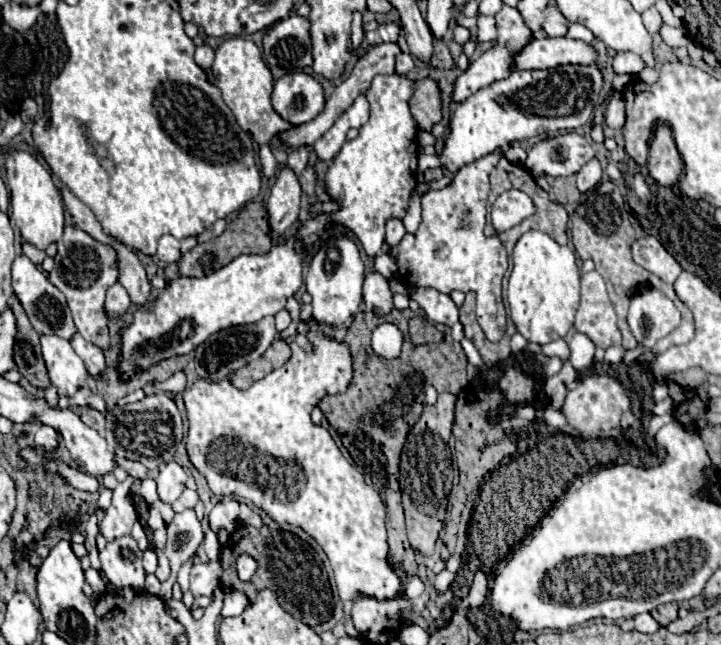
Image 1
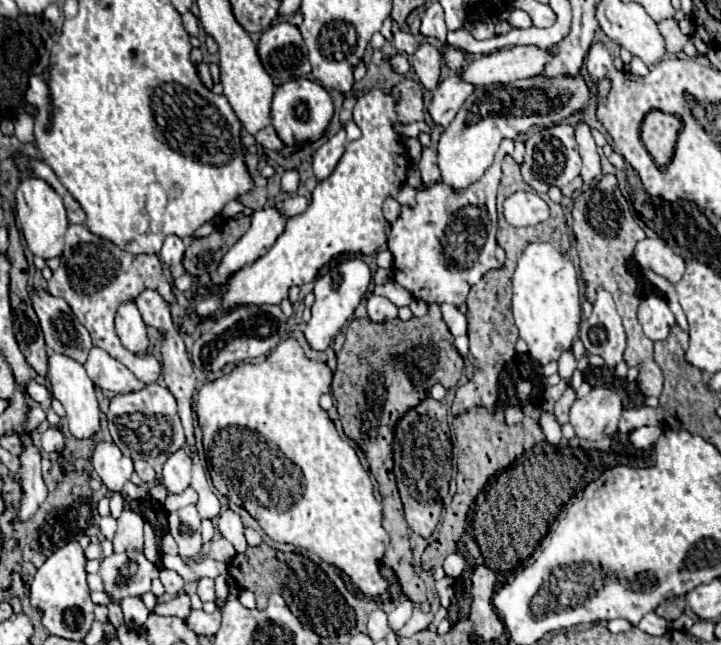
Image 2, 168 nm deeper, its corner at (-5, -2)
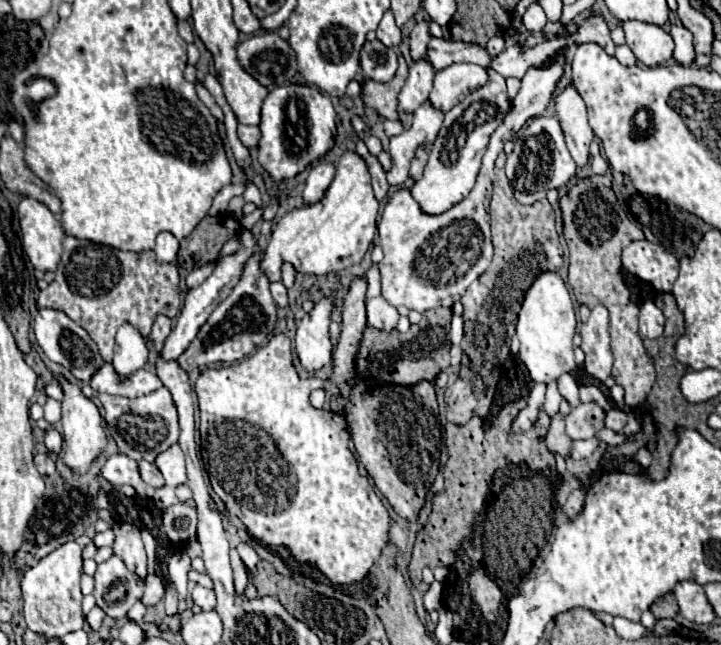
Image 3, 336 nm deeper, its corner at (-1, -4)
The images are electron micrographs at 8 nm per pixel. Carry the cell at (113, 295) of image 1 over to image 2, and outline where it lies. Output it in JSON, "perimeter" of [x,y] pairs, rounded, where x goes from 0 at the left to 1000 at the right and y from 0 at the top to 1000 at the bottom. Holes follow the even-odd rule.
{"perimeter":[[[172,468],[161,487],[161,518],[169,536],[186,549],[200,549],[205,540],[202,502],[186,468]]]}

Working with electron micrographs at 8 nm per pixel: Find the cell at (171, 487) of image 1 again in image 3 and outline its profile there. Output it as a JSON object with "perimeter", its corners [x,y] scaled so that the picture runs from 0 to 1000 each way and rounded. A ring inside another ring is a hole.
{"perimeter":[[[241,688],[230,701],[225,701],[225,707],[219,707],[219,713],[216,713],[216,722],[225,732],[225,738],[227,738],[227,744],[230,744],[233,753],[244,757],[250,750],[258,750],[255,701],[250,698],[247,688]]]}

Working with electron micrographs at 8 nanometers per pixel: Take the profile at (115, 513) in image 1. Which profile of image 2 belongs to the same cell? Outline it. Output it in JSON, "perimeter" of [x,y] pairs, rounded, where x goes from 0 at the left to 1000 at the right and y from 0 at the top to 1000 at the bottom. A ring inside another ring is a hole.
{"perimeter":[[[172,791],[164,803],[164,825],[158,831],[158,856],[175,853],[197,853],[197,819],[200,803],[183,791]]]}

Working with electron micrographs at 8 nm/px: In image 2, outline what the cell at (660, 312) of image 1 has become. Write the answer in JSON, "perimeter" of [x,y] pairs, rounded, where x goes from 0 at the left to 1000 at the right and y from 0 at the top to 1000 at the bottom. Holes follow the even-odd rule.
{"perimeter":[[[899,459],[890,464],[885,478],[885,496],[890,502],[893,518],[902,527],[921,527],[938,499],[924,465],[915,459]]]}

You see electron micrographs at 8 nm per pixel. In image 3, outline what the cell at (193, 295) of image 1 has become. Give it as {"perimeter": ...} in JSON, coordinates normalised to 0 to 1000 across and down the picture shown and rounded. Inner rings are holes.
{"perimeter":[[[477,236],[466,257],[466,273],[447,310],[408,322],[380,347],[377,369],[361,400],[361,419],[374,437],[391,434],[391,409],[408,409],[408,419],[424,428],[449,428],[497,409],[521,366],[524,310],[516,301],[513,267],[505,245],[494,236]]]}

